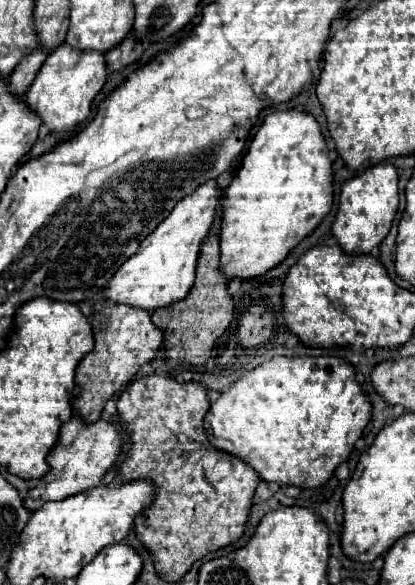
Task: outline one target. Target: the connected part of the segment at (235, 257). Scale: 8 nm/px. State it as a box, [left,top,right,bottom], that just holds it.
[221,110,333,280]

